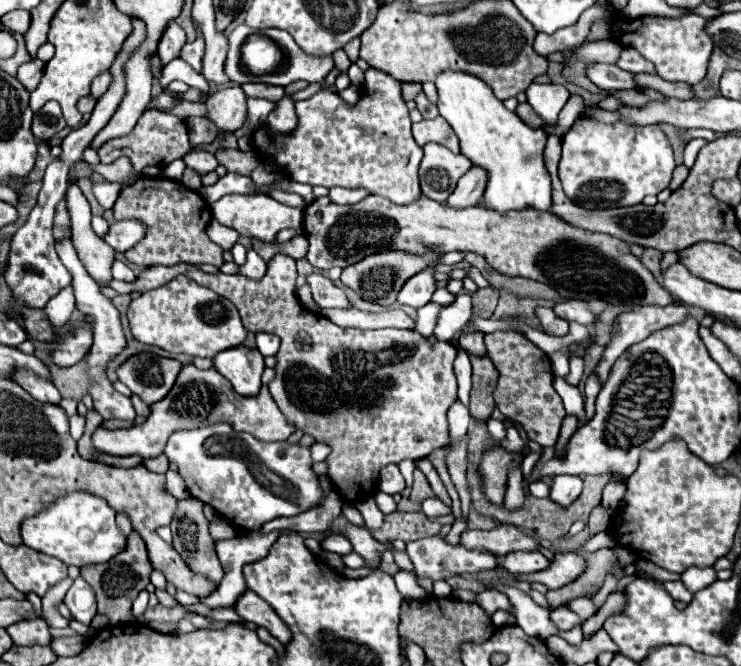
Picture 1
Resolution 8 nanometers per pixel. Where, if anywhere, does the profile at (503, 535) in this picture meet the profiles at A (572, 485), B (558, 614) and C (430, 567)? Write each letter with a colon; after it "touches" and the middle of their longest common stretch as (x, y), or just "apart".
A: apart
B: apart
C: touches (479, 550)

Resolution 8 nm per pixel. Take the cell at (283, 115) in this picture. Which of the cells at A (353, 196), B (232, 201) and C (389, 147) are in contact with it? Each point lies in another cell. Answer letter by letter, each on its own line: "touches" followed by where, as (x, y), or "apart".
A: apart
B: apart
C: touches (287, 132)

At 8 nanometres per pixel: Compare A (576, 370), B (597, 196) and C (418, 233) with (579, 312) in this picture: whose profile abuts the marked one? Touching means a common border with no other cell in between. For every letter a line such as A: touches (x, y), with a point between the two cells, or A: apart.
A: apart
B: apart
C: touches (577, 298)

